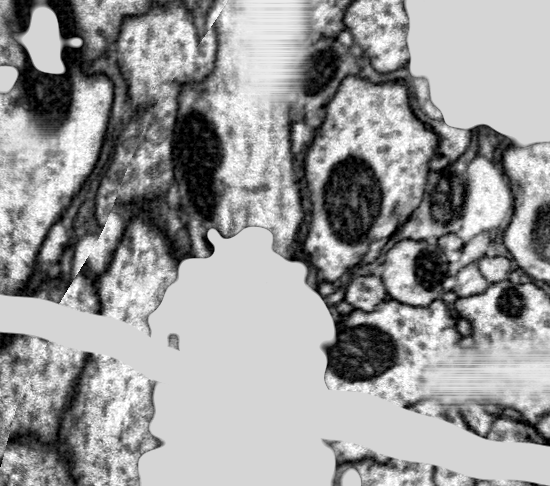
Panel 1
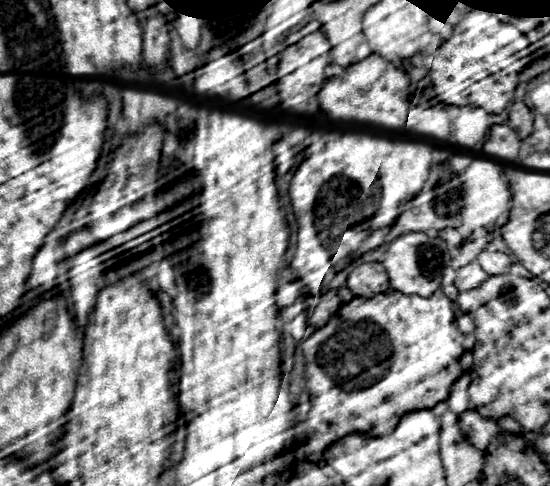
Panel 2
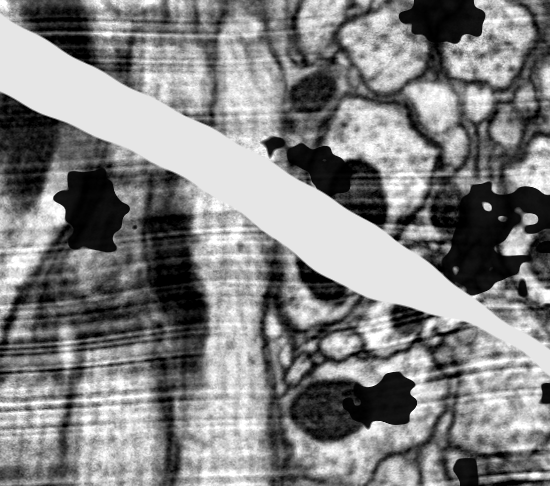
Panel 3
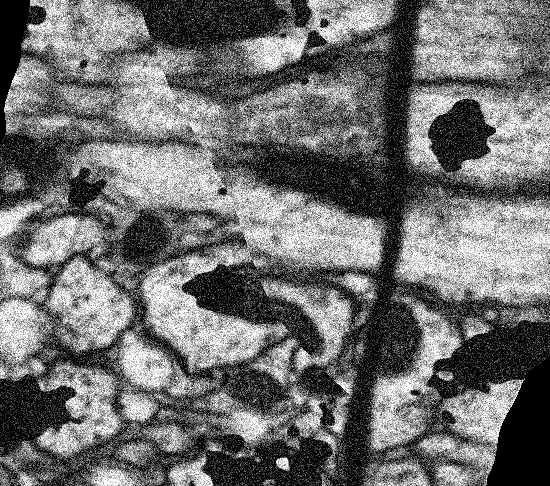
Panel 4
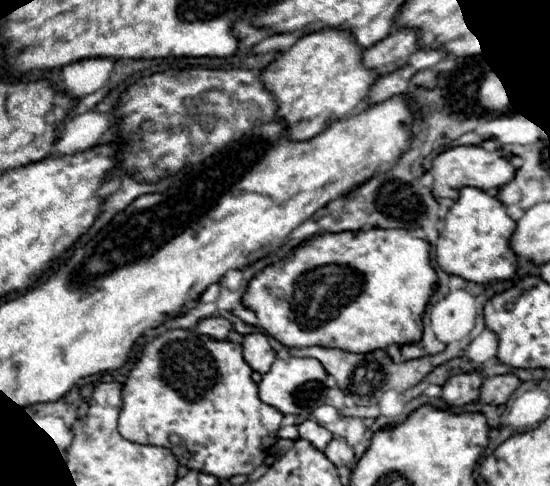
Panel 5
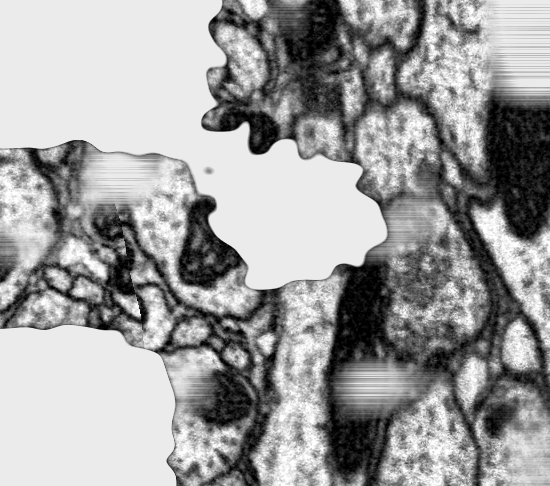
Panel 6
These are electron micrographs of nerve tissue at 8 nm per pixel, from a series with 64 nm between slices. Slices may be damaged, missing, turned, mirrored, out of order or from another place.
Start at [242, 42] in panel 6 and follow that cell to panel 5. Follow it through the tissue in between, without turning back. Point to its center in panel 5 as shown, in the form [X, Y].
[474, 167]

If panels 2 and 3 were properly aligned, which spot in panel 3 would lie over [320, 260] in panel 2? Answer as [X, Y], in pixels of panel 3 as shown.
[305, 297]

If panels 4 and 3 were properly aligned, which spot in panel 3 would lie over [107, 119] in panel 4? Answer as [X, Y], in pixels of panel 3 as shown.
[197, 44]

